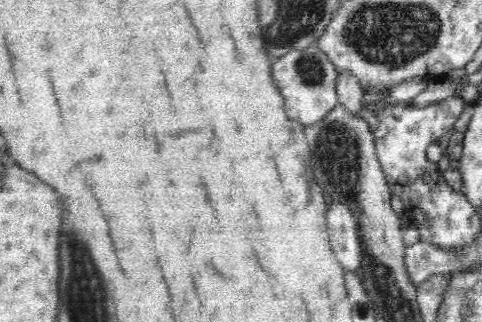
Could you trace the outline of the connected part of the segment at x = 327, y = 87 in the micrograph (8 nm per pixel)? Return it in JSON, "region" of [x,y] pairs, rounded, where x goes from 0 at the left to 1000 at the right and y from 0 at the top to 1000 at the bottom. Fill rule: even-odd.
{"region":[[[658,127],[637,146],[604,152],[564,189],[564,242],[589,301],[589,332],[604,370],[631,391],[666,376],[701,320],[697,286],[701,220]]]}

